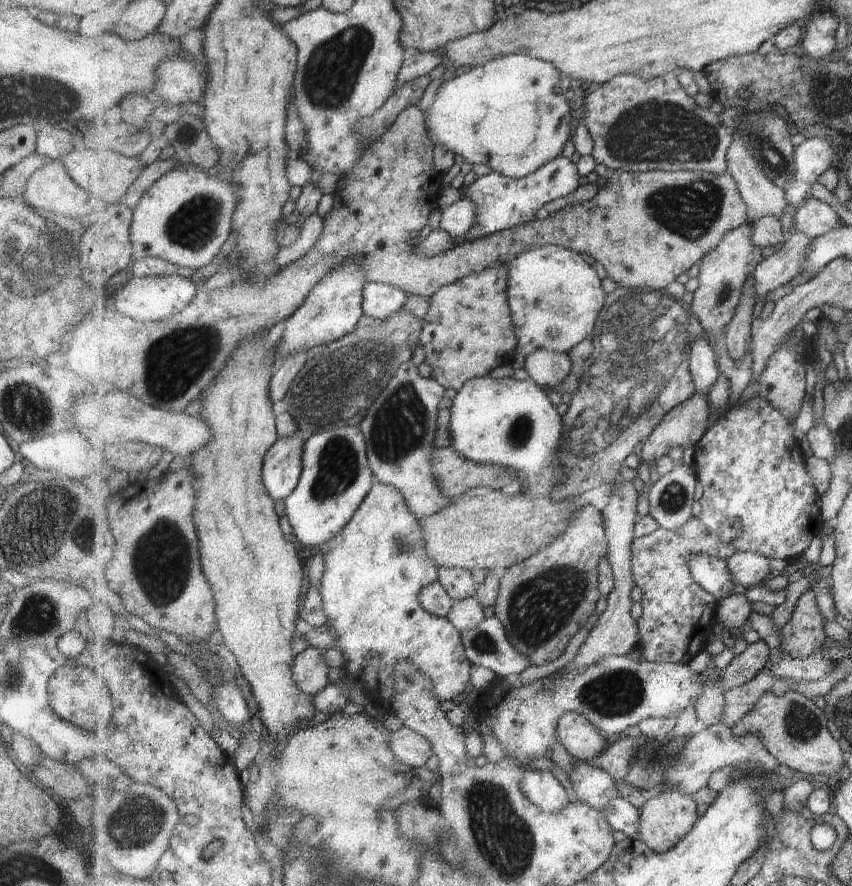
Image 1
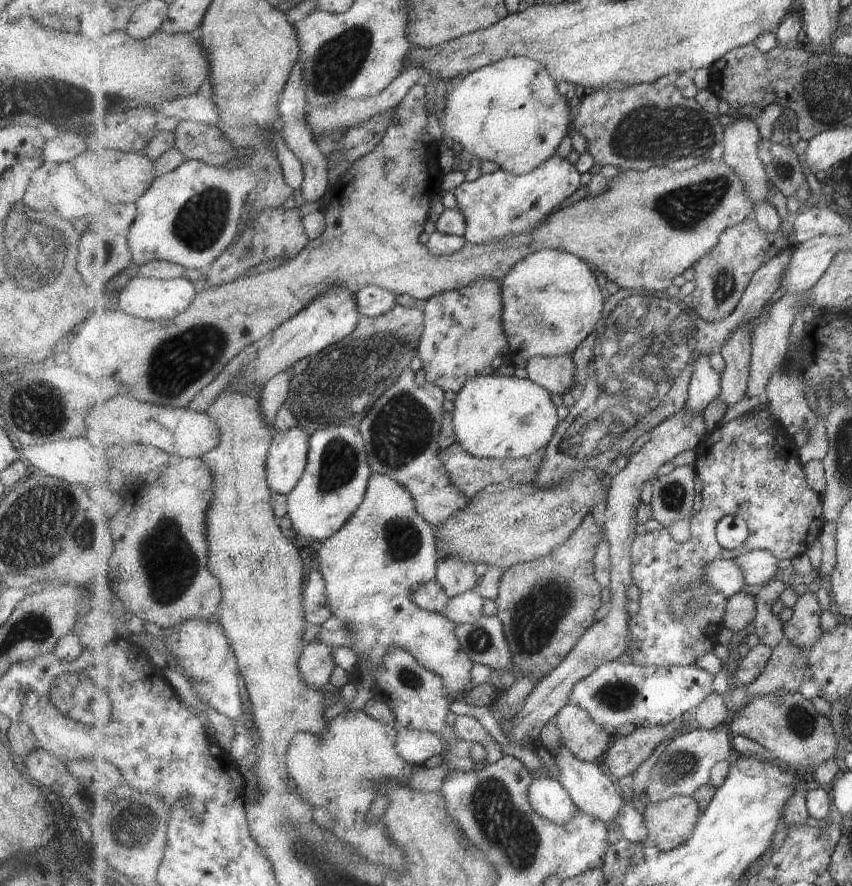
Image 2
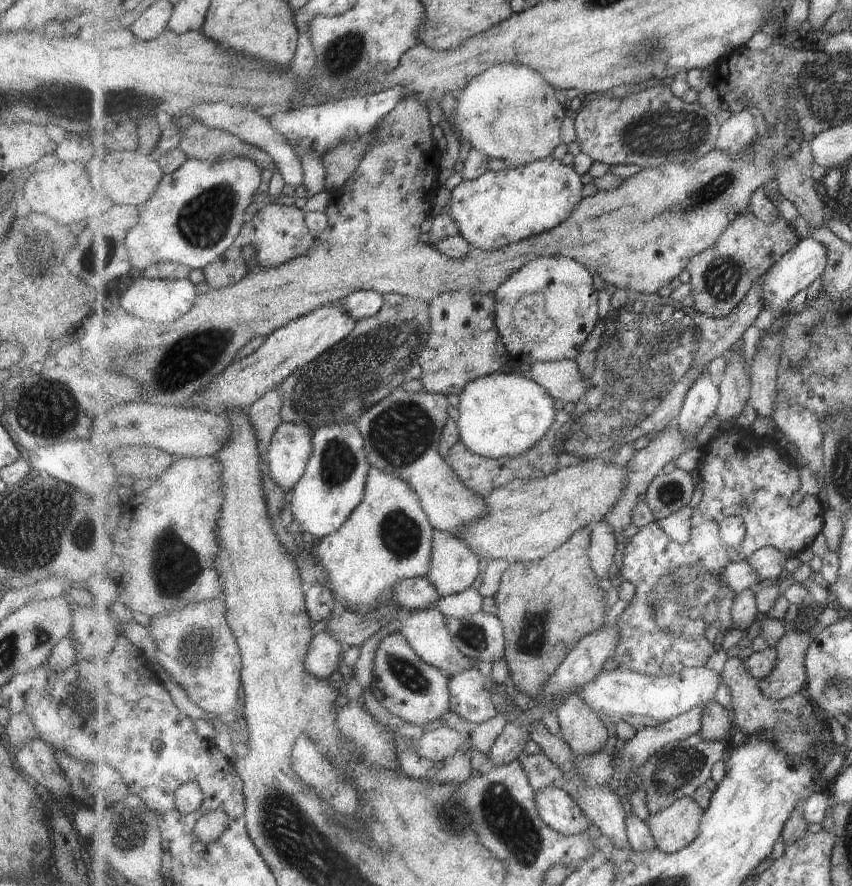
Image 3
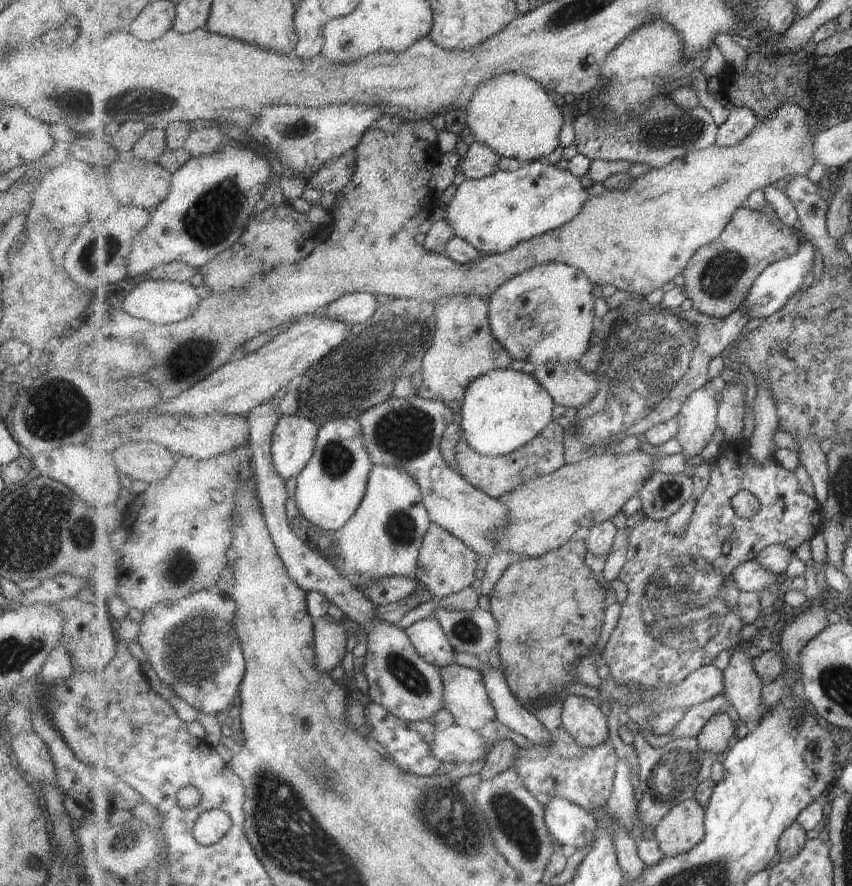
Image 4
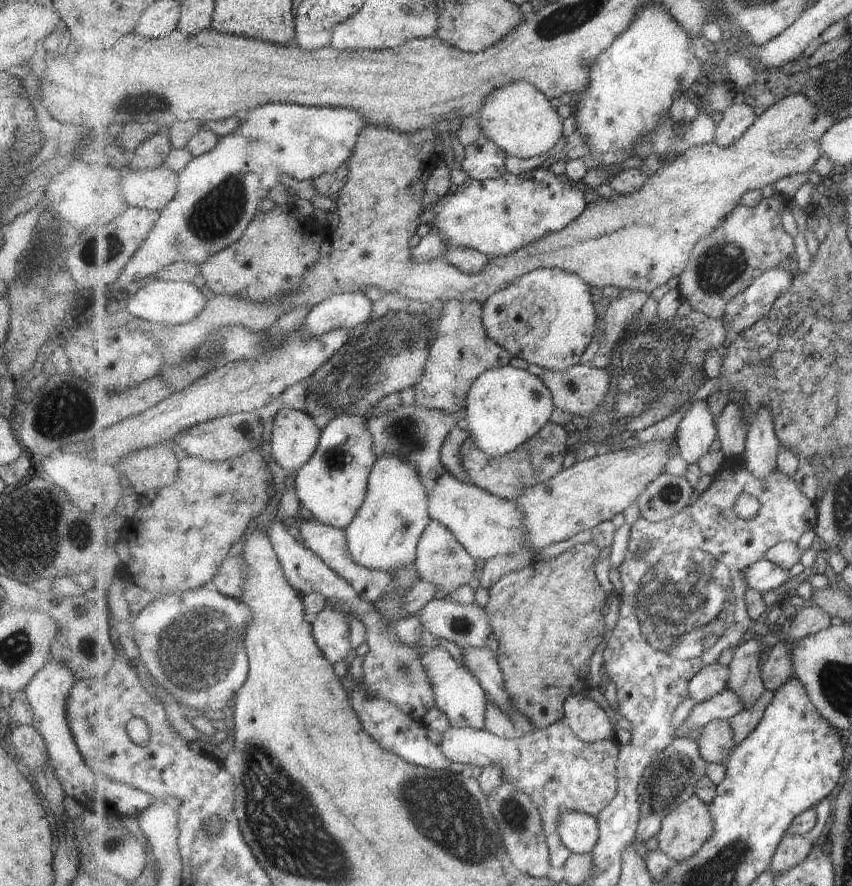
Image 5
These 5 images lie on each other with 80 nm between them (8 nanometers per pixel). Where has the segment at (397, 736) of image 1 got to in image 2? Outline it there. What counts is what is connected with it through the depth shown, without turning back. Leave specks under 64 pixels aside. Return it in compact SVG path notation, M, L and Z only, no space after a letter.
M401 729L396 735L396 748L401 758L413 768L425 765L433 756L445 755L445 742L435 732Z

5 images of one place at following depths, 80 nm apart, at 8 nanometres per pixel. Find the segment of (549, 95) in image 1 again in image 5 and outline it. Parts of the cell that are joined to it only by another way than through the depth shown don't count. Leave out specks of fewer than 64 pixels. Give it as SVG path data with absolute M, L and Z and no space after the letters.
M525 81L504 85L488 95L484 108L473 117L478 119L481 133L503 147L508 156L525 160L548 154L563 136L563 118L557 107L551 104L544 92Z

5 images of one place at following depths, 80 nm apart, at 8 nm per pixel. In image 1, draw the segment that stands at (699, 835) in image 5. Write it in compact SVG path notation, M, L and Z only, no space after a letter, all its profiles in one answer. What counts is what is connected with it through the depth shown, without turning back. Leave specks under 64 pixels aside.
M659 791L654 793L640 809L641 840L653 850L666 853L679 845L689 833L700 816L696 799L677 791Z

